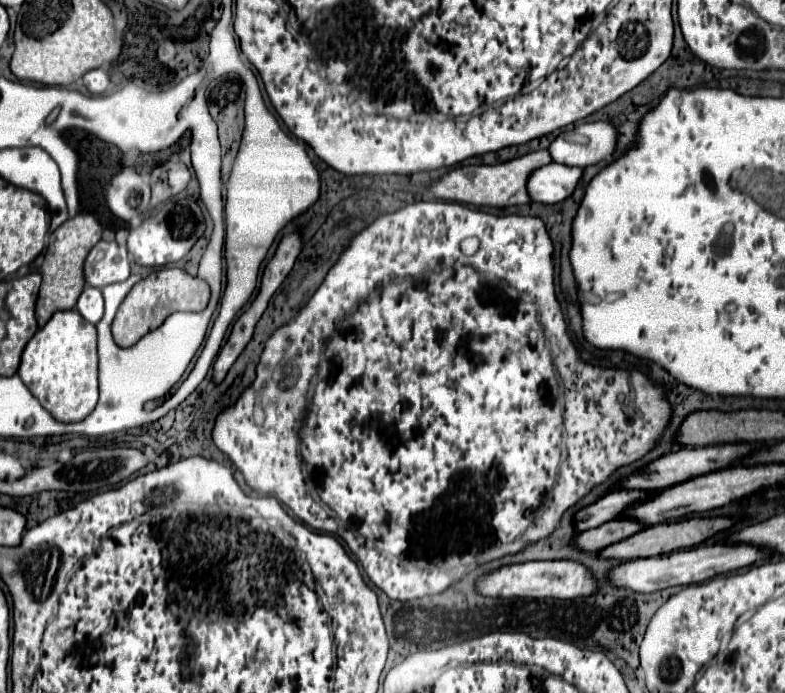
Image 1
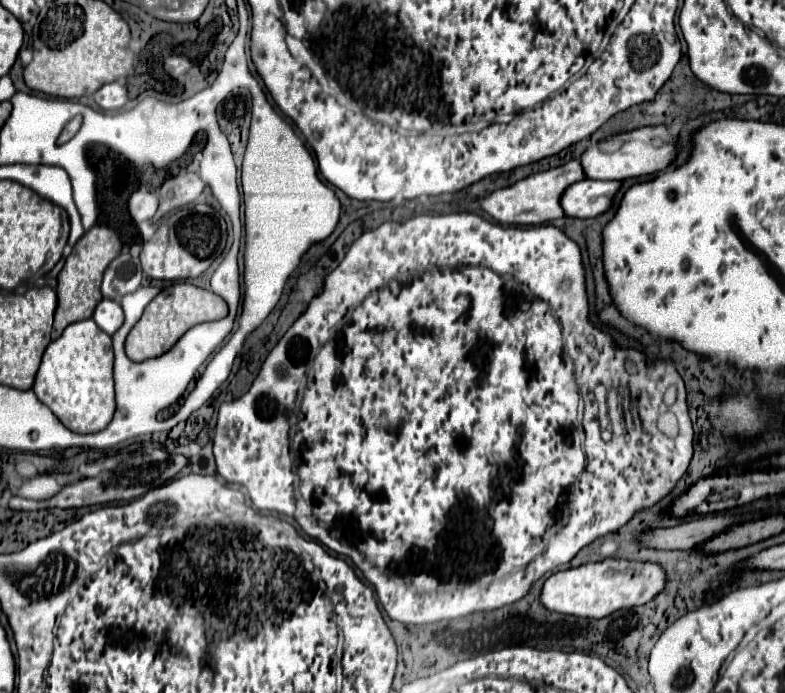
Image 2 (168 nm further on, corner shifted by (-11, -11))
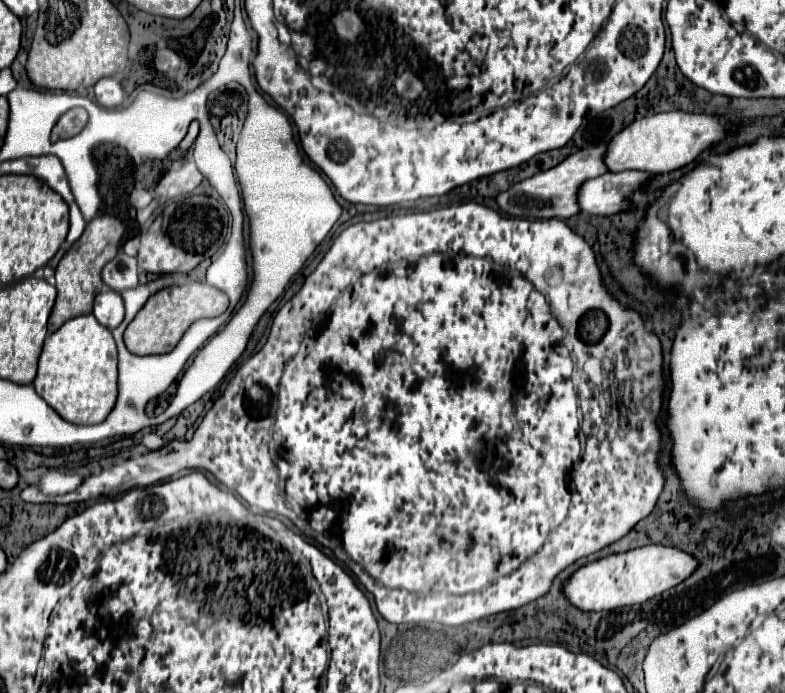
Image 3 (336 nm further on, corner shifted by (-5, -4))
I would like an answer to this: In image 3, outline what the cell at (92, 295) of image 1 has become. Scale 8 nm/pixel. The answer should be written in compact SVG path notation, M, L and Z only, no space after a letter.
M102 289L94 301L94 317L108 329L116 329L124 319L124 301L118 291Z

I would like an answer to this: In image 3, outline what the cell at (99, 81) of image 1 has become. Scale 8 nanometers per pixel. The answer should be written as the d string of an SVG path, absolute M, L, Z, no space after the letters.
M114 77L100 79L100 81L94 85L94 93L96 93L96 101L98 101L102 107L118 107L118 105L124 101L122 85L120 85L120 81L116 81Z

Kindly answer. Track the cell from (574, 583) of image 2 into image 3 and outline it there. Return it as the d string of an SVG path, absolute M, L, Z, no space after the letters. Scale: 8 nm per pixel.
M646 545L628 553L608 555L600 561L580 567L564 585L564 595L572 605L582 611L602 611L624 605L636 605L686 581L698 565L700 561L686 551L664 545Z

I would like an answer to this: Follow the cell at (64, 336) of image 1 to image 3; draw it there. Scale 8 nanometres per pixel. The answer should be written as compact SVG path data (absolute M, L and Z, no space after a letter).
M80 315L64 323L56 333L48 335L44 341L44 351L38 363L38 375L34 379L36 393L66 421L76 425L102 423L114 409L118 397L118 351L110 329L100 325L94 315Z

